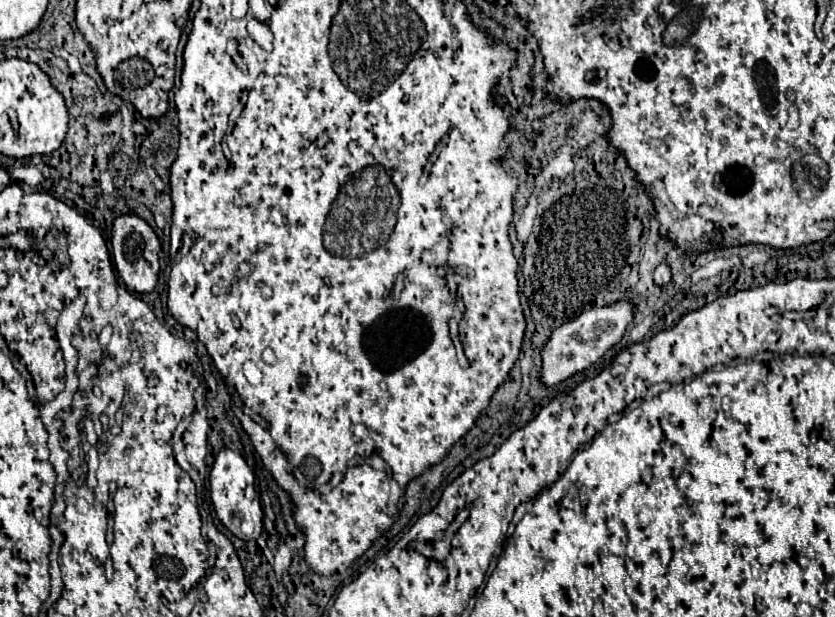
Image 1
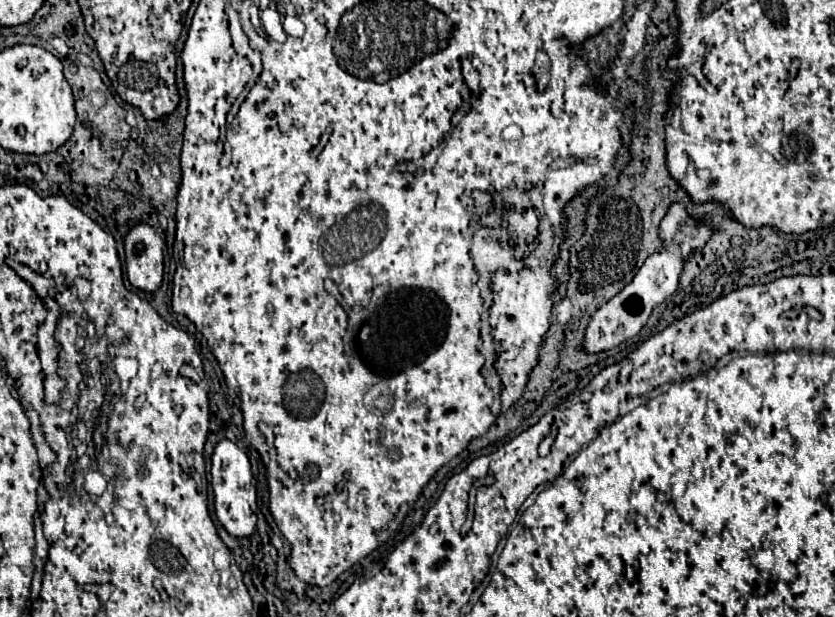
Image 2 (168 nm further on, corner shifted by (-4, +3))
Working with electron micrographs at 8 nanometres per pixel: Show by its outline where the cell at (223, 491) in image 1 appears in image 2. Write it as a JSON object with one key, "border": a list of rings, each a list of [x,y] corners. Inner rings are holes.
{"border":[[[228,439],[220,441],[214,449],[214,453],[212,453],[210,475],[212,475],[214,509],[216,509],[218,521],[234,537],[252,535],[256,531],[258,505],[256,505],[256,483],[254,483],[254,477],[252,477],[252,471],[250,471],[248,455],[242,449],[238,449],[232,441],[228,441]]]}

